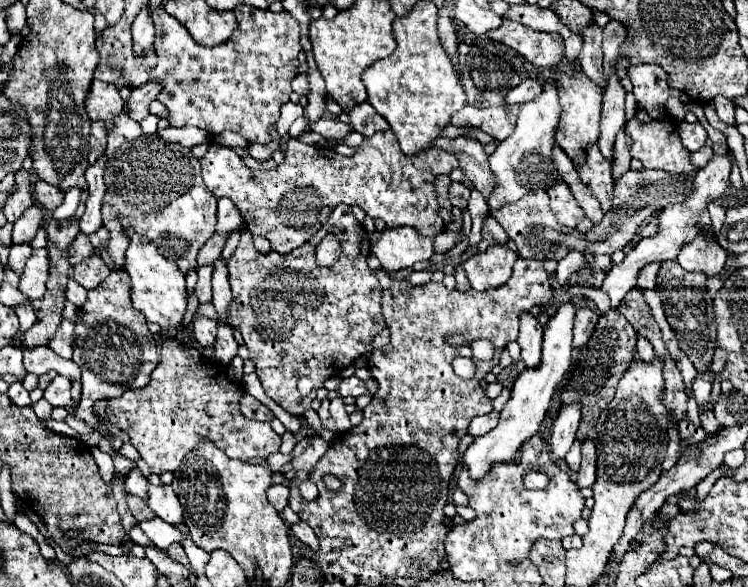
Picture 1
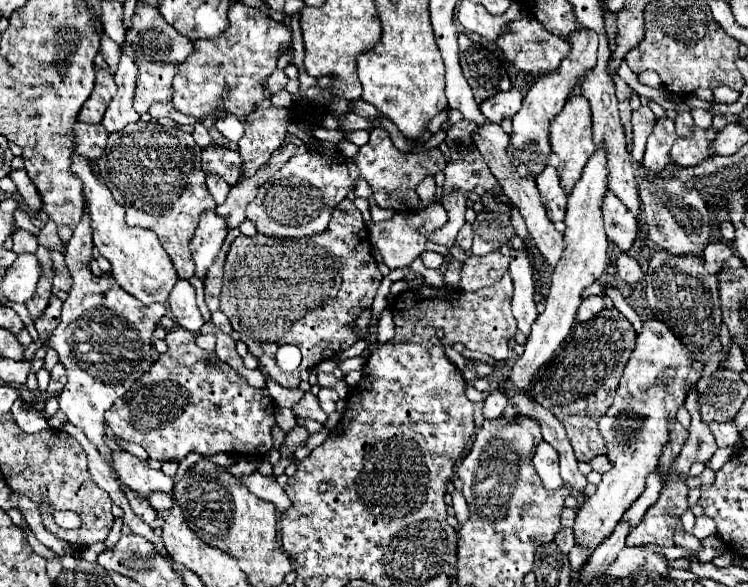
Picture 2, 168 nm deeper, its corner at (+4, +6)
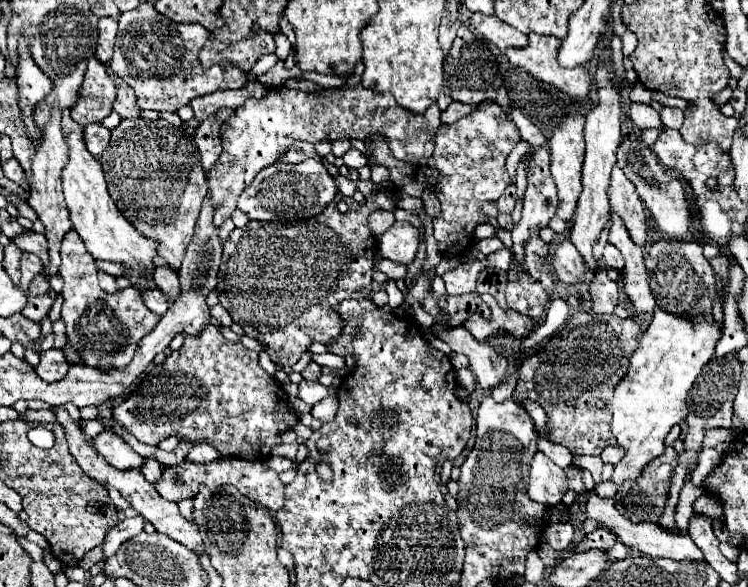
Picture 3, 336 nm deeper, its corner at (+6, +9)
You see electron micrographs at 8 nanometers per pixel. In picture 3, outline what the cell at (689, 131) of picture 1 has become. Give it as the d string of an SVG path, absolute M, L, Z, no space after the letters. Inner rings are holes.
M665 107L661 111L661 121L663 121L665 127L681 129L681 125L683 125L683 111L677 109L677 107Z

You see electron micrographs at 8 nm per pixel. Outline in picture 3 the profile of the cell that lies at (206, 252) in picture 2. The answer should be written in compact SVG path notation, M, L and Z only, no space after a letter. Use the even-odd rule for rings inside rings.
M357 85L355 89L325 89L321 95L305 93L299 89L271 87L267 95L259 101L249 99L243 107L235 109L235 115L227 117L221 125L223 153L209 171L207 187L209 199L215 209L213 223L221 227L225 219L237 209L237 199L241 191L255 179L255 175L267 165L275 163L293 141L337 141L337 139L365 139L373 133L381 133L389 139L389 149L397 159L409 161L413 165L427 165L433 147L435 133L441 127L441 111L431 105L423 115L409 113L401 109L393 97L379 97L377 93Z

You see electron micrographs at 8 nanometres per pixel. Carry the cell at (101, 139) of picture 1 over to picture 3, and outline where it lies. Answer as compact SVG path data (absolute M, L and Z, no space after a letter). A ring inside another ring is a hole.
M91 123L91 125L87 125L87 127L85 127L85 135L83 135L85 147L87 147L87 151L89 151L95 159L97 159L97 157L103 153L103 149L107 147L109 137L111 137L111 131L105 129L101 123Z

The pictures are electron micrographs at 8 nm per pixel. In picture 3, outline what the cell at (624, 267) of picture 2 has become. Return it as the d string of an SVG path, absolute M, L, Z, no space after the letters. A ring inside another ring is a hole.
M607 245L605 247L605 253L603 253L603 261L607 267L613 267L613 269L623 269L625 261L621 257L621 253L613 247L613 245Z

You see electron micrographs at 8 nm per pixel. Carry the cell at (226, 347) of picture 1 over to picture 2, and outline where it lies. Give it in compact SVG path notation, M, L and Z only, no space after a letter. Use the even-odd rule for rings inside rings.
M217 310L217 312L213 312L213 320L211 320L221 332L225 332L225 334L231 334L233 332L233 328L231 328L231 324L229 324L229 320L227 320L227 316L221 312L221 310Z

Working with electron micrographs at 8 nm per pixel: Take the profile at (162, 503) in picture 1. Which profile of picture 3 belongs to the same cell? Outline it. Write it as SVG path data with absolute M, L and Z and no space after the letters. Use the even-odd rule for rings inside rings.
M107 431L95 437L95 447L107 459L107 463L119 471L131 471L131 469L141 471L145 465L145 459L137 455L121 437L109 435Z

